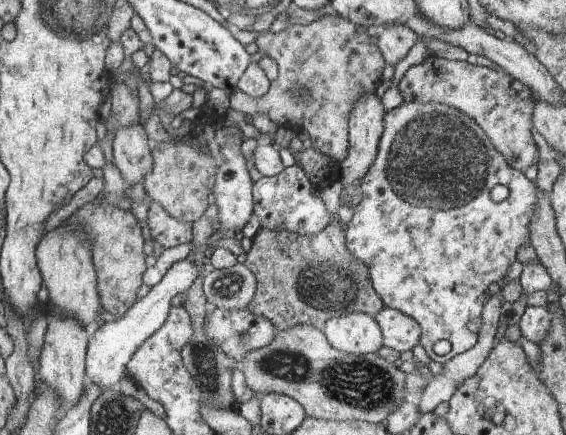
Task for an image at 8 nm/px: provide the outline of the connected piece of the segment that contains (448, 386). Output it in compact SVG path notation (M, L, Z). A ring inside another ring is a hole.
M503 289L490 297L482 314L482 321L484 323L480 328L480 341L466 353L461 353L459 356L452 358L447 364L444 364L442 373L430 378L431 380L425 387L424 392L419 394L416 398L417 406L422 410L422 414L431 413L432 410L435 410L435 408L437 408L441 402L445 402L445 400L450 401L452 396L457 392L457 389L468 378L474 377L477 372L479 372L479 369L483 366L483 363L494 349L493 346L495 346L495 336L497 336L497 328L499 328L501 311L506 301Z

